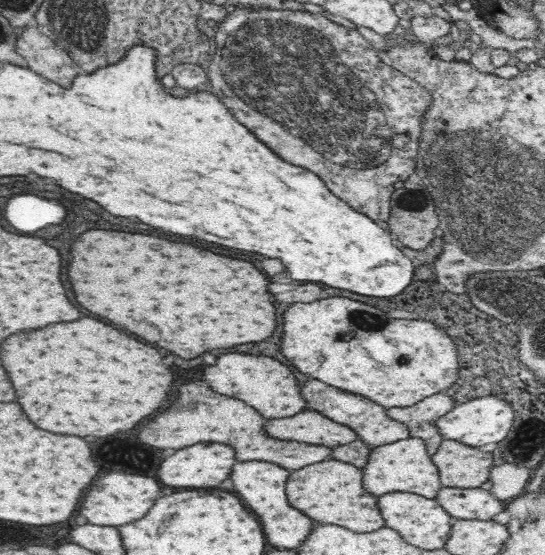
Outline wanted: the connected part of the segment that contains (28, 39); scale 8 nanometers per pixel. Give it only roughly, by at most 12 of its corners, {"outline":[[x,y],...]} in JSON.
{"outline":[[32,22],[17,39],[29,69],[69,87],[83,71]]}

